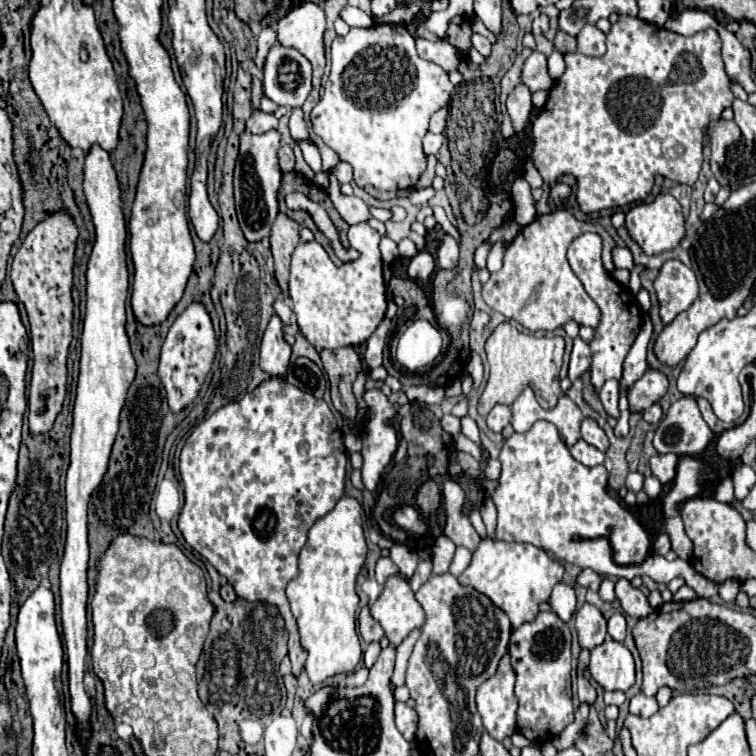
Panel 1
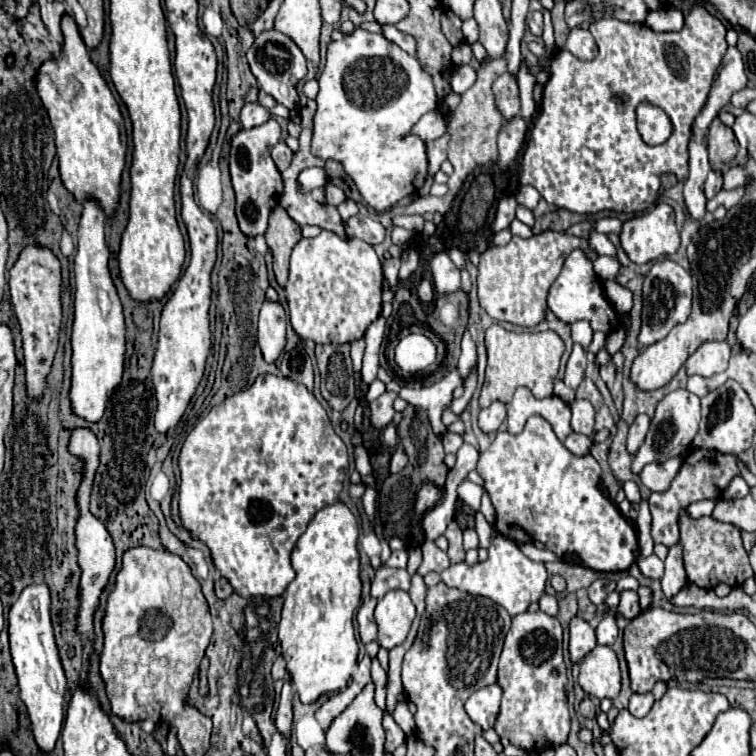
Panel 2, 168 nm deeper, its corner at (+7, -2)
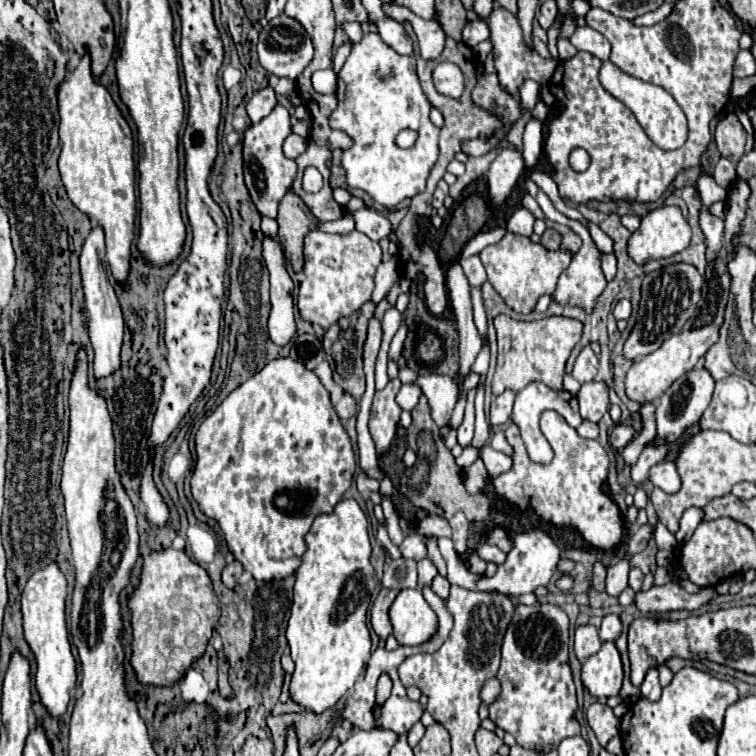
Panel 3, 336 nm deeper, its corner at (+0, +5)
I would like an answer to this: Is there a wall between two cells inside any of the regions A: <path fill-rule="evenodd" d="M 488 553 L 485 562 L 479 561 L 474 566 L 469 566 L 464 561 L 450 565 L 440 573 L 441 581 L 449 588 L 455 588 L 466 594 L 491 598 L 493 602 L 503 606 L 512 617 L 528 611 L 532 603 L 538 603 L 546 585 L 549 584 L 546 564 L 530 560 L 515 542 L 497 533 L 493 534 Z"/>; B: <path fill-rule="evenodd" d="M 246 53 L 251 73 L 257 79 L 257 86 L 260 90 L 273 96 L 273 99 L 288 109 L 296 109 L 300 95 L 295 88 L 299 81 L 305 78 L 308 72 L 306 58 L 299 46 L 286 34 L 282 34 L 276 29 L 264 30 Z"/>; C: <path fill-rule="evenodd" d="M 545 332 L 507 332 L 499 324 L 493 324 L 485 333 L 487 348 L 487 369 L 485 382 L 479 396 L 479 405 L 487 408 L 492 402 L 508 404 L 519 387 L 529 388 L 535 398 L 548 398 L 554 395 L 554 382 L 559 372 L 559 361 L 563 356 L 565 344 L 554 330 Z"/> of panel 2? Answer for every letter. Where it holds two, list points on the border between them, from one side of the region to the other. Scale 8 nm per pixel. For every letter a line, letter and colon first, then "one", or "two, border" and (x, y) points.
A: one
B: one
C: one

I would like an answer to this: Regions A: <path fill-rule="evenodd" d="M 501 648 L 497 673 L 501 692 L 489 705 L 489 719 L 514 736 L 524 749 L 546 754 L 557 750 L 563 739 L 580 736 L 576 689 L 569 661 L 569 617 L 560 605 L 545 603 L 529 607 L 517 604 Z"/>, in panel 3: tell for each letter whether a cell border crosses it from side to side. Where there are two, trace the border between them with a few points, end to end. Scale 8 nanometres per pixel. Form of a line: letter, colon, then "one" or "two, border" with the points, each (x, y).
A: one

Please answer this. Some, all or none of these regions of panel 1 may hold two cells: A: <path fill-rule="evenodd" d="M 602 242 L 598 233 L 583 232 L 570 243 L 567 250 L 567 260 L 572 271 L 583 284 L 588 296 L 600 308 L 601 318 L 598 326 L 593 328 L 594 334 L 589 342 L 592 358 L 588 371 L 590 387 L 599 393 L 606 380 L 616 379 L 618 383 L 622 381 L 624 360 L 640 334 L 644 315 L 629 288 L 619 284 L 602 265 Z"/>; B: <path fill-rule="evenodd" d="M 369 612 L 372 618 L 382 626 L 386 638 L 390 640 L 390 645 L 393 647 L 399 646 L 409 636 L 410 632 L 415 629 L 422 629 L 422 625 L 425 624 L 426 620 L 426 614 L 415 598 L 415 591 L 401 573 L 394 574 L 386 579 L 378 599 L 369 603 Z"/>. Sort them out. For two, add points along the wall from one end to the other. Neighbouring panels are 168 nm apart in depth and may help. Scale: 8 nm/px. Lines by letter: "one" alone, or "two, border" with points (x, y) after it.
A: one
B: one

